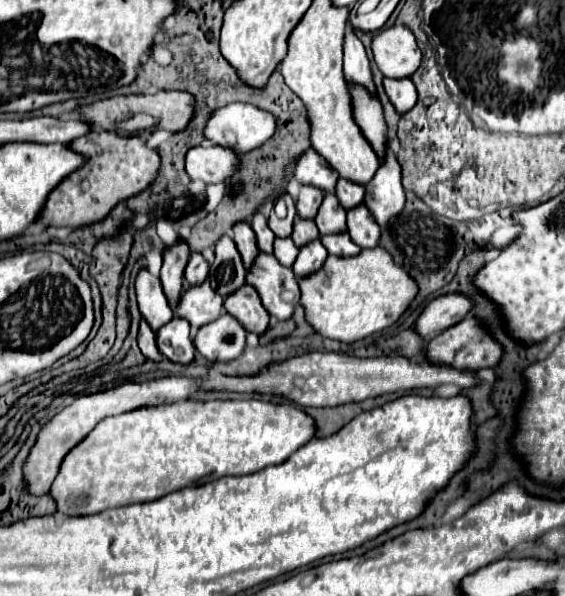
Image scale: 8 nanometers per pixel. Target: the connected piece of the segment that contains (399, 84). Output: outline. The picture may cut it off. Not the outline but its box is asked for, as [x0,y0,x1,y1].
[384,77,416,113]

